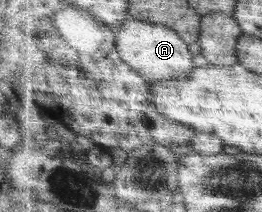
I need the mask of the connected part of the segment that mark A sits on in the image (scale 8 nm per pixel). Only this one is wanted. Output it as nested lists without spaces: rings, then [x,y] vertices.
[[[132,17],[125,21],[125,25],[119,27],[116,33],[117,48],[120,49],[123,59],[150,80],[171,81],[171,79],[179,79],[179,81],[187,81],[193,77],[197,65],[195,65],[195,55],[189,49],[190,43],[184,40],[181,34],[172,27]]]

